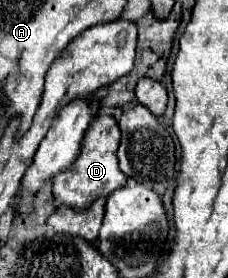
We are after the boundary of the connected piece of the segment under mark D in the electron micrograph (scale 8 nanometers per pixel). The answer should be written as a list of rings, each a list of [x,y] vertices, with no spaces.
[[[111,114],[95,116],[93,122],[89,124],[87,132],[85,132],[85,138],[83,138],[83,144],[81,144],[81,154],[73,162],[73,168],[69,168],[67,172],[61,172],[61,176],[57,176],[57,180],[53,180],[55,198],[61,204],[73,208],[75,212],[83,212],[99,196],[107,198],[113,190],[125,186],[127,176],[121,172],[119,160],[117,160],[119,140],[121,140],[121,130],[119,130],[115,118]]]

